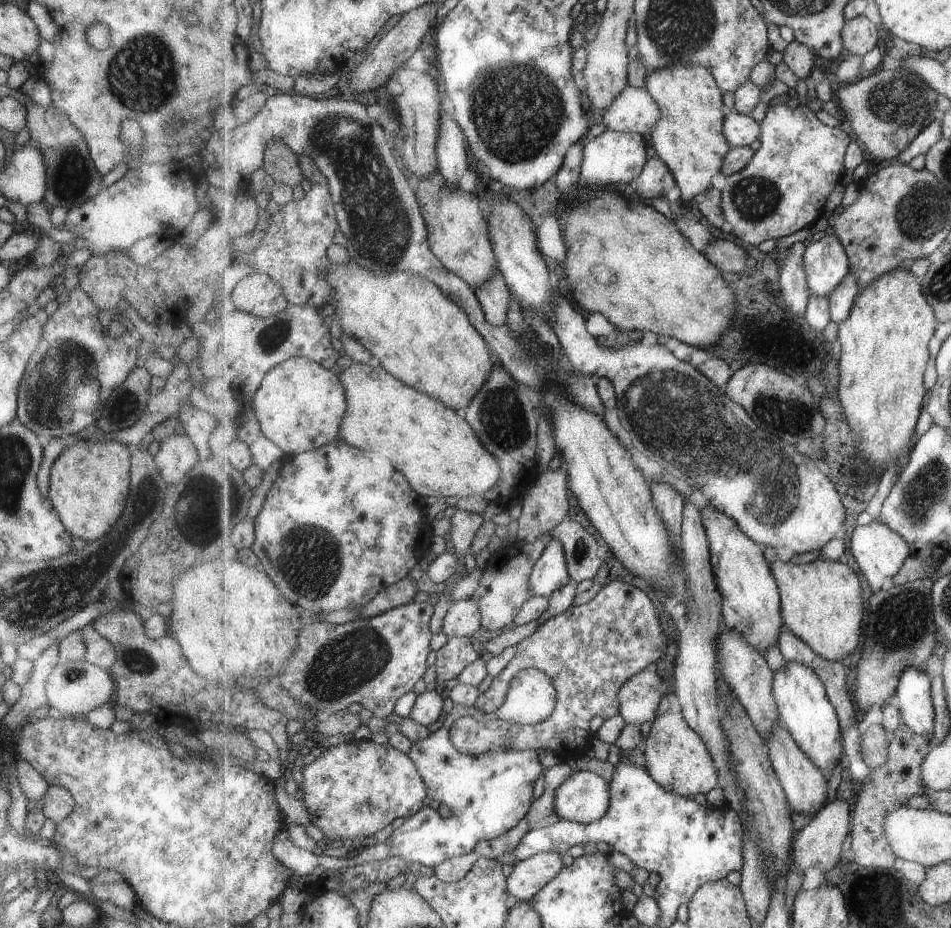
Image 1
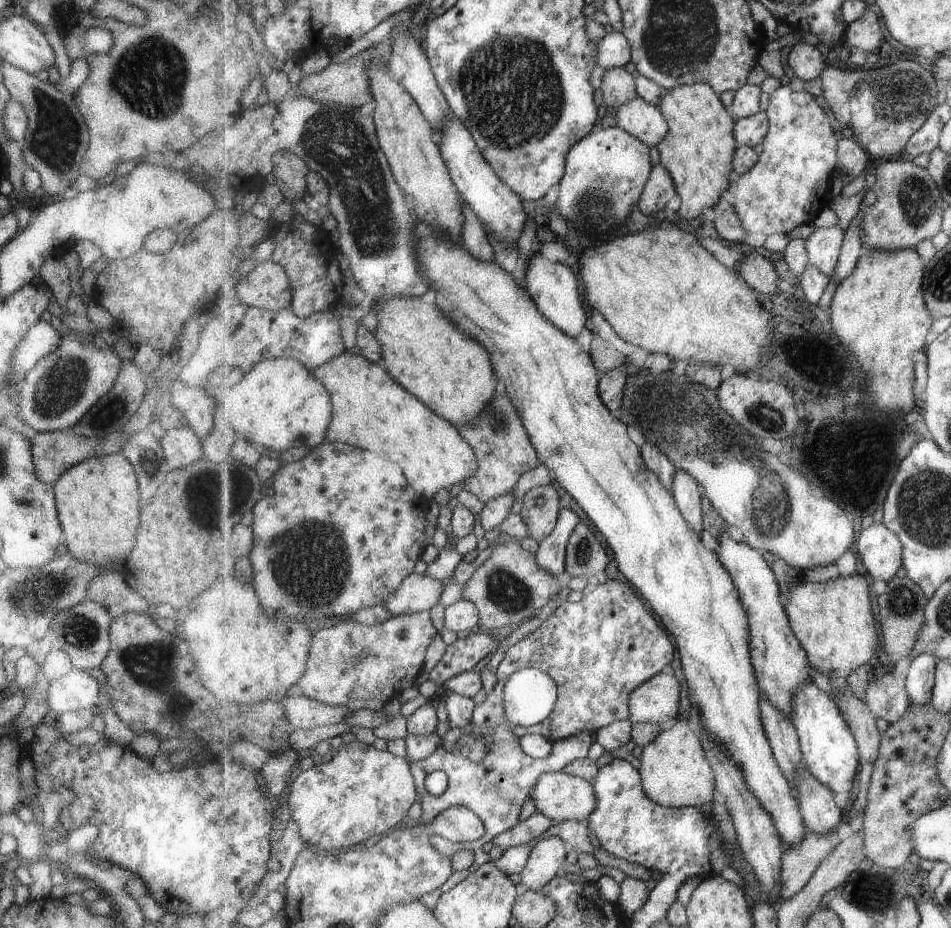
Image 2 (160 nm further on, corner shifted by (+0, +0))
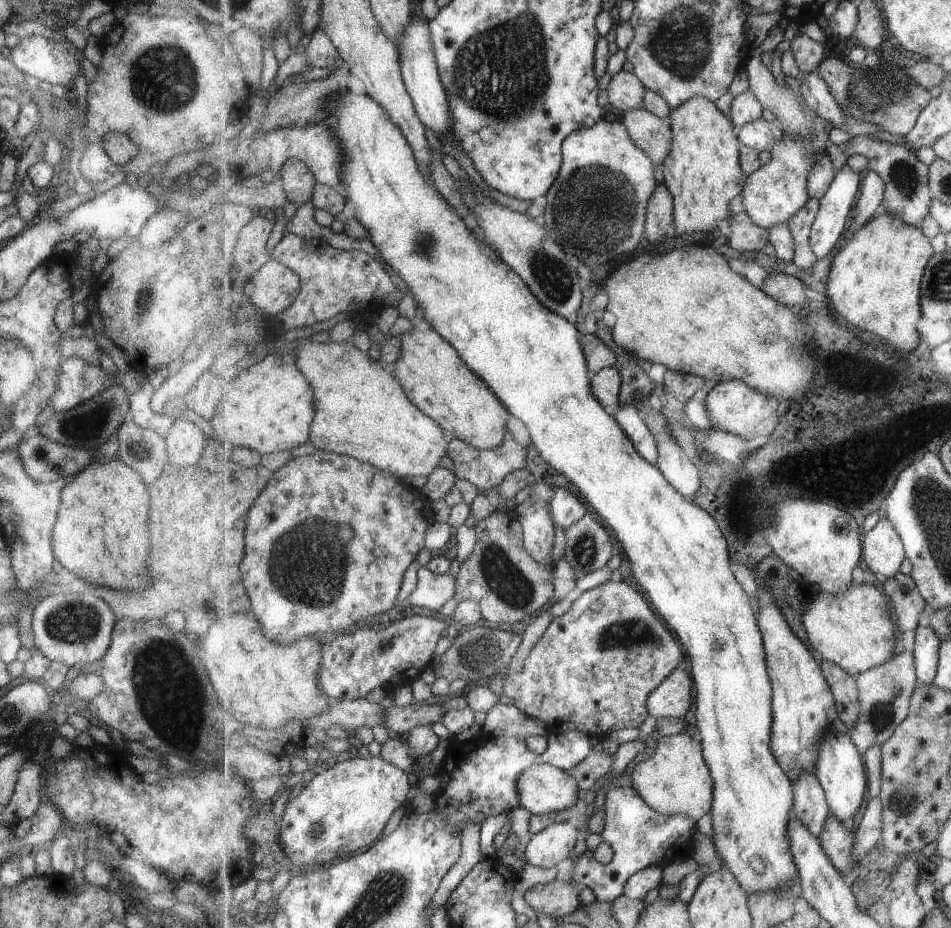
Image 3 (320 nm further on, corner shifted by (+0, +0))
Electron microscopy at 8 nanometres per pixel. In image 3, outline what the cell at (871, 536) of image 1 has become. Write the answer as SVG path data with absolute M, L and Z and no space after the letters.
M885 518L868 532L863 534L864 560L871 572L892 577L899 572L906 557L906 548L903 539Z

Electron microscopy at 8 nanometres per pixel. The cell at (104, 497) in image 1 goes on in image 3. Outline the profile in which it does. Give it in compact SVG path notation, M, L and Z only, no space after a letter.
M103 458L80 469L60 490L56 517L51 529L51 546L54 559L67 570L79 576L85 583L103 586L109 590L133 590L147 588L143 578L147 558L147 490L140 476L121 459Z

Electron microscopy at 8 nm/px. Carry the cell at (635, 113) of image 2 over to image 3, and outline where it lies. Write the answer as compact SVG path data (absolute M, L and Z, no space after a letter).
M647 109L630 110L623 122L633 142L645 151L655 164L664 164L673 146L672 123Z

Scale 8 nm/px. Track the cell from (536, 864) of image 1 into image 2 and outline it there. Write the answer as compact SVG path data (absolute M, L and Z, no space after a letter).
M559 836L541 839L531 850L521 873L522 889L541 891L555 878L566 863L569 844Z

